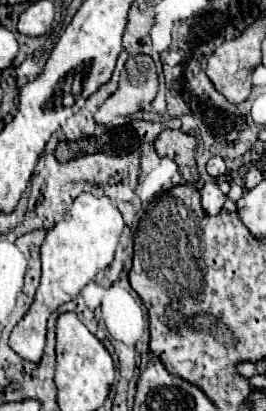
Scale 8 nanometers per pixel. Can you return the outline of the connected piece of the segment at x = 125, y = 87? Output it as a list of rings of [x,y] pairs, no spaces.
[[[150,55],[128,57],[118,89],[100,105],[94,119],[104,125],[116,117],[126,117],[140,111],[142,103],[152,103],[158,93],[158,75]]]

